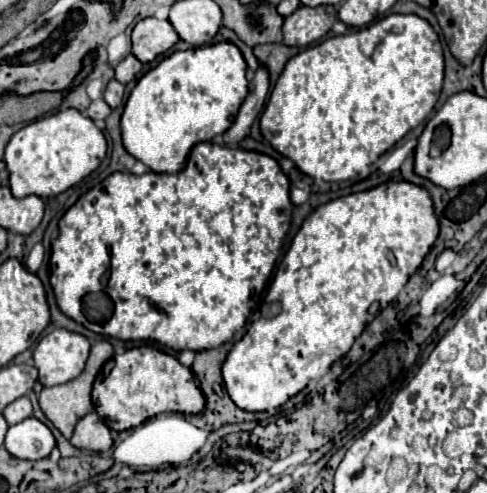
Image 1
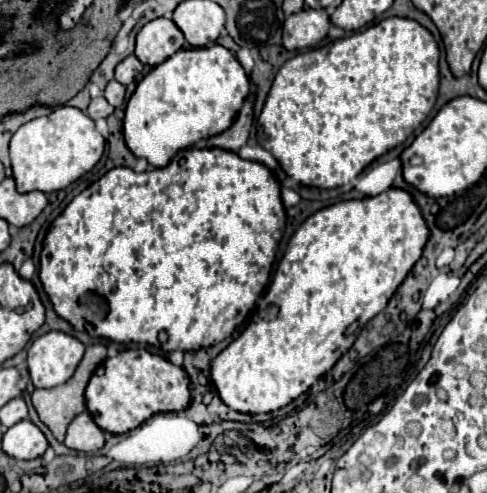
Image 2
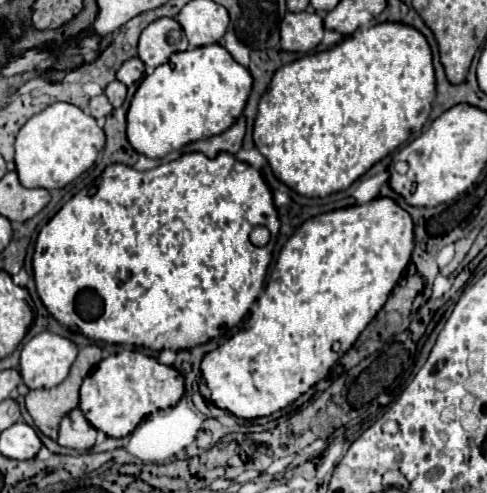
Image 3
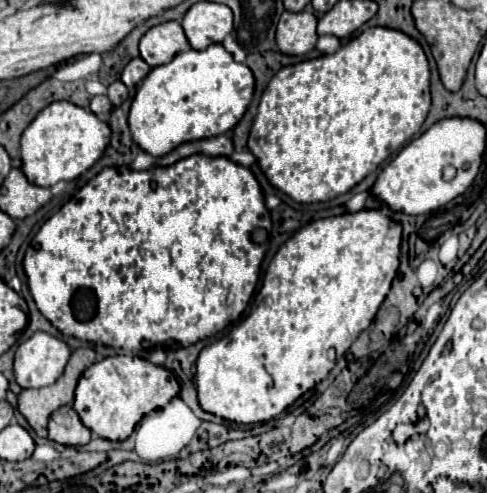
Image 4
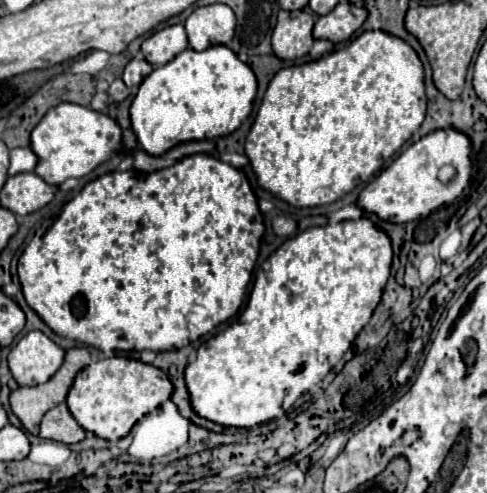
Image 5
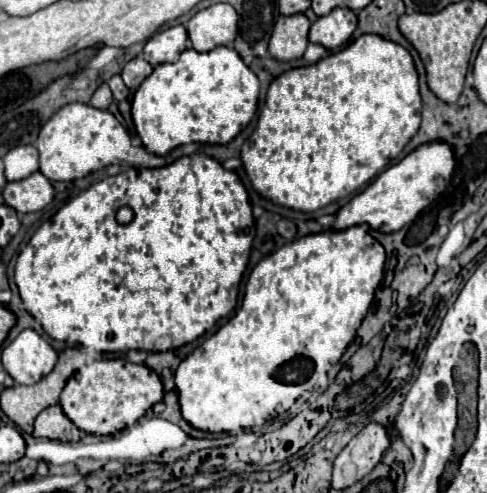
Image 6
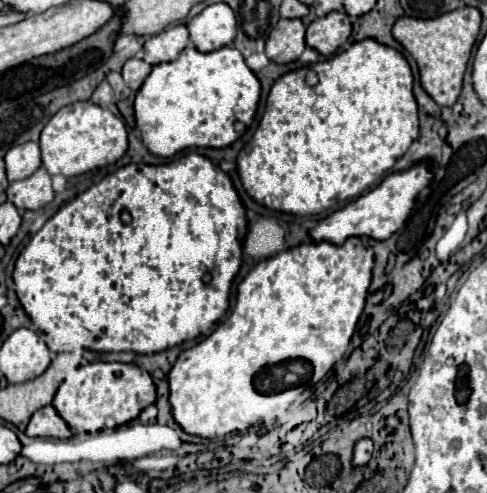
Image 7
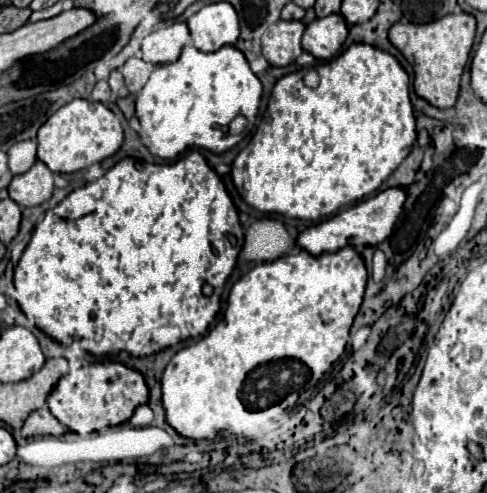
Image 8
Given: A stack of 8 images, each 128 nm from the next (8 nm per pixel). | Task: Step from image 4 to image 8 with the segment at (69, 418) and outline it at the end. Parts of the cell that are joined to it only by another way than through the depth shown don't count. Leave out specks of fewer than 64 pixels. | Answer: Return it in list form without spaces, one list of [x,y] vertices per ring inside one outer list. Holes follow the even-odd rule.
[[[40,408],[28,416],[22,428],[24,438],[32,436],[62,436],[66,430],[64,426],[48,412],[48,408]]]

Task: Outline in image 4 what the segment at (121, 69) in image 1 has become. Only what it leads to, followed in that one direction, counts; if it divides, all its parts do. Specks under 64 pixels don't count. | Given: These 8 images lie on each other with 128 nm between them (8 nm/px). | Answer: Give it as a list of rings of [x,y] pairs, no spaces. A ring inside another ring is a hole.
[[[134,58],[134,60],[130,60],[128,64],[126,64],[126,68],[122,70],[122,76],[120,76],[120,80],[130,88],[130,90],[136,90],[140,84],[142,84],[142,80],[144,80],[144,76],[150,72],[150,66],[142,60],[142,58]]]

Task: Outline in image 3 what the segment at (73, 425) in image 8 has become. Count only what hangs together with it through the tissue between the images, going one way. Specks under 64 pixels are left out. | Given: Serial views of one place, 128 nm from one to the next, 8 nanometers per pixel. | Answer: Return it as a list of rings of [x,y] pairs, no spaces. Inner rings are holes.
[[[124,350],[118,354],[112,354],[108,358],[104,358],[94,370],[92,374],[88,374],[82,382],[80,388],[80,408],[84,412],[84,416],[88,418],[88,422],[102,431],[108,437],[122,438],[126,434],[130,434],[144,416],[148,416],[150,412],[162,410],[162,408],[172,408],[180,402],[180,398],[184,396],[184,376],[166,364],[160,364],[156,358],[152,356],[144,356],[138,350]]]

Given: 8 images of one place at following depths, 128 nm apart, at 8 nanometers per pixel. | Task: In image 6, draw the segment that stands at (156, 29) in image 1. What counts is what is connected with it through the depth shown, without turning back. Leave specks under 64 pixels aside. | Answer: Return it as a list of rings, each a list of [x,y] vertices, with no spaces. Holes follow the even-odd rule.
[[[172,26],[166,28],[144,44],[144,60],[148,60],[152,66],[164,64],[164,62],[176,62],[178,56],[186,50],[188,34],[184,26]]]

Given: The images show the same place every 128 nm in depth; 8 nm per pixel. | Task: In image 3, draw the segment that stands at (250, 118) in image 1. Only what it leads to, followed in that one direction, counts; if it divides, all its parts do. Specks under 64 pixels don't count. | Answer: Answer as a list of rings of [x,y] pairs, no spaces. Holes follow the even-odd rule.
[[[240,116],[240,120],[236,120],[236,124],[232,128],[228,128],[228,132],[222,132],[220,136],[212,136],[208,140],[192,142],[184,148],[184,152],[202,152],[208,158],[214,158],[218,152],[236,154],[242,148],[244,132],[246,132],[246,118]]]

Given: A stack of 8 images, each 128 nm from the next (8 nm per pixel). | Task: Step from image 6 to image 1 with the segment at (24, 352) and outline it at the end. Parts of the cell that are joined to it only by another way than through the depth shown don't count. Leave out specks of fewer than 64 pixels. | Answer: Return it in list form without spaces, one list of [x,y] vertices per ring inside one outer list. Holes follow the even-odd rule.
[[[56,328],[34,350],[34,364],[40,372],[42,386],[56,386],[74,380],[84,370],[90,354],[90,342],[86,336]]]

